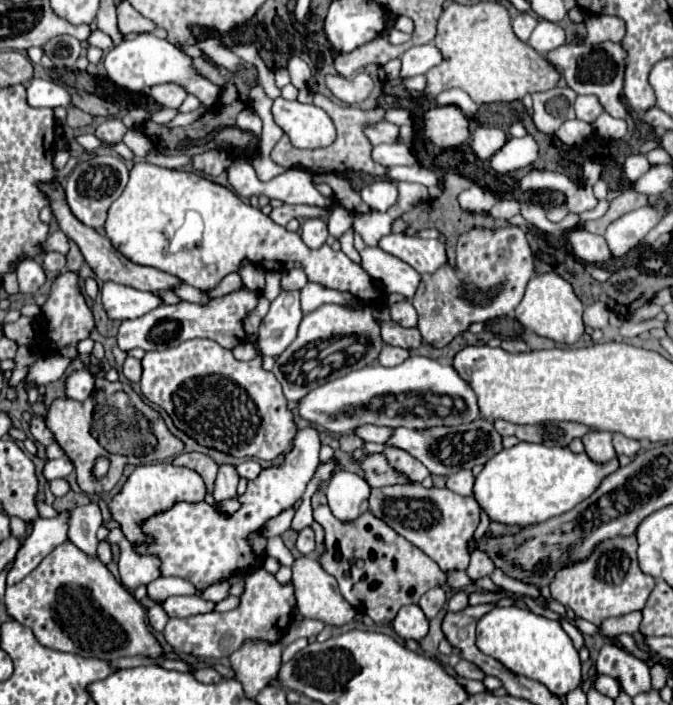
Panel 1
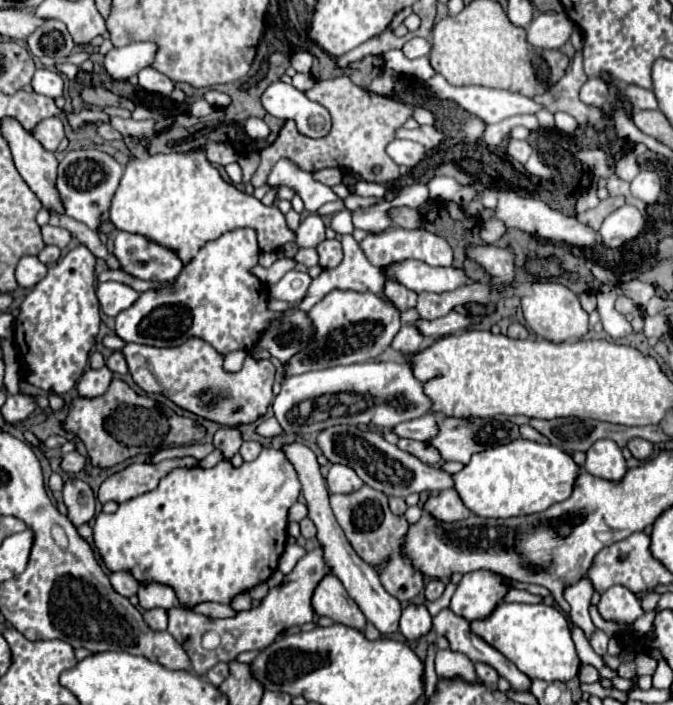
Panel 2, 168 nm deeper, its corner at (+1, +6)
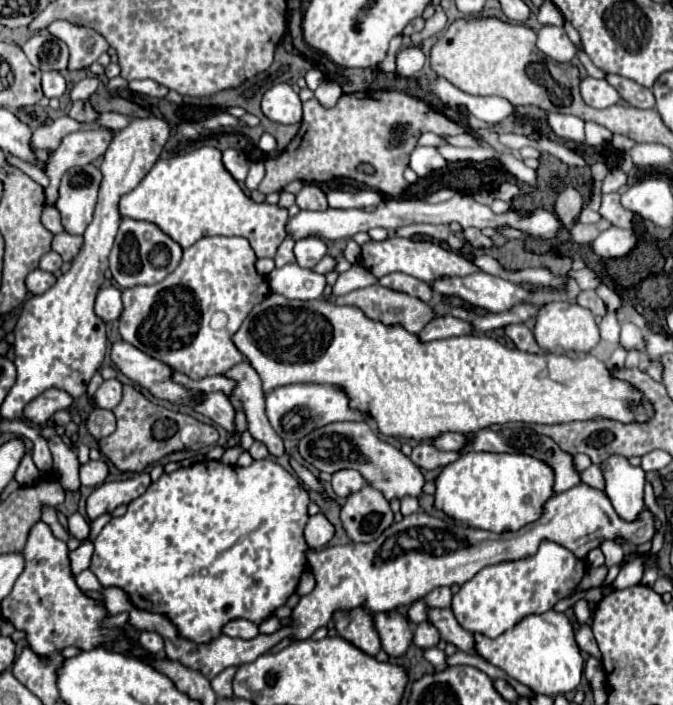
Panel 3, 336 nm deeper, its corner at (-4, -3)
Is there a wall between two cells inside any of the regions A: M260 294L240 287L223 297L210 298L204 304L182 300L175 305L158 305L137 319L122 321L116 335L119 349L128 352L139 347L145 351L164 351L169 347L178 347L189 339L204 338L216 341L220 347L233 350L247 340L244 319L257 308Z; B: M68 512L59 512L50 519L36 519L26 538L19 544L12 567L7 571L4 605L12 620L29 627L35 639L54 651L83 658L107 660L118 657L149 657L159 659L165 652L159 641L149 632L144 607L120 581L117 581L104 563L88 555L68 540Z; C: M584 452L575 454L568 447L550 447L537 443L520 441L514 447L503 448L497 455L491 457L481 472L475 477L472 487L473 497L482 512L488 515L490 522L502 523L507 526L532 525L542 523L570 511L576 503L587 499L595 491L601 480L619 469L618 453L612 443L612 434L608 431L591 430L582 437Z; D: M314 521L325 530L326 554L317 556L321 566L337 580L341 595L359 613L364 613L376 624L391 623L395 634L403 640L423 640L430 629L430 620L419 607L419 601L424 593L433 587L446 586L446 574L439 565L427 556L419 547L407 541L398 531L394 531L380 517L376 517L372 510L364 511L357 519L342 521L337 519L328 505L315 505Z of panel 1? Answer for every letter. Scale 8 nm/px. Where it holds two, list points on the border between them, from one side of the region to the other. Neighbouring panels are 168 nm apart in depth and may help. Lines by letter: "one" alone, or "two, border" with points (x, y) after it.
A: one
B: two, border (67, 540), (57, 544), (24, 577), (16, 583), (7, 586)
C: two, border (584, 451), (594, 462), (599, 464), (616, 458)
D: two, border (417, 604), (413, 603), (403, 606), (392, 618), (391, 622)

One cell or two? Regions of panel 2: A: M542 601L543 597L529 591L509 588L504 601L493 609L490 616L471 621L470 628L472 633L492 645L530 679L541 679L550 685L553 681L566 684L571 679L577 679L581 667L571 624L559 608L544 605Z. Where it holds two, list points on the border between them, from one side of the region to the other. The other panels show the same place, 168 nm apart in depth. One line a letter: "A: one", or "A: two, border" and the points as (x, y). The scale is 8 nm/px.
A: two, border (504, 601), (523, 602), (542, 603)

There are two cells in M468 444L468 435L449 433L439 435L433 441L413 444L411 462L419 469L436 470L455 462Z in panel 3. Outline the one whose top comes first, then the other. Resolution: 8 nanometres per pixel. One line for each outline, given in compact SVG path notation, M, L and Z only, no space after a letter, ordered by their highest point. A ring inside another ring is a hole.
M446 432L433 439L432 443L439 450L461 452L468 444L468 435Z
M432 441L413 444L411 462L415 463L419 469L436 470L448 466L461 456L461 452L443 451L437 449Z

